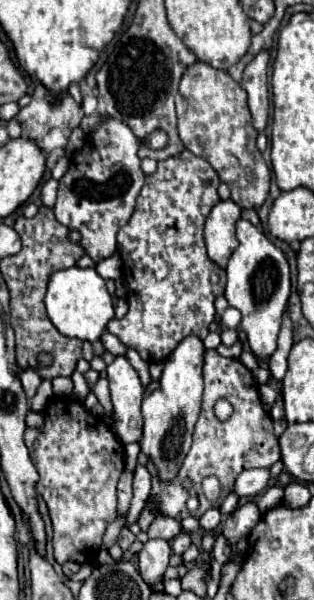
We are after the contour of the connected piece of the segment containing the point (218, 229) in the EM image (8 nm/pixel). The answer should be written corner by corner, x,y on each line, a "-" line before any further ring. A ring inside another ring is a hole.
226,199
214,205
206,219
204,239
208,247
208,257
220,267
226,267
232,251
238,247
236,221
240,219
240,213
242,209
232,199

